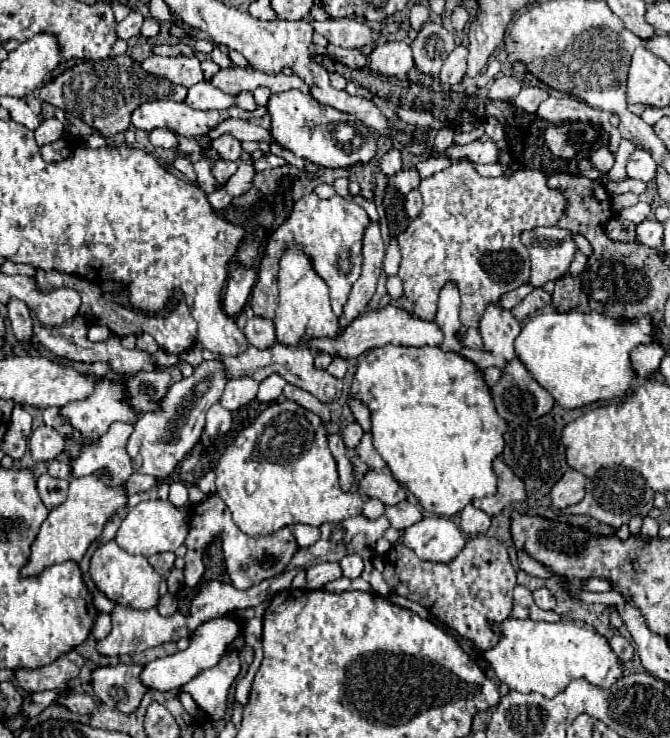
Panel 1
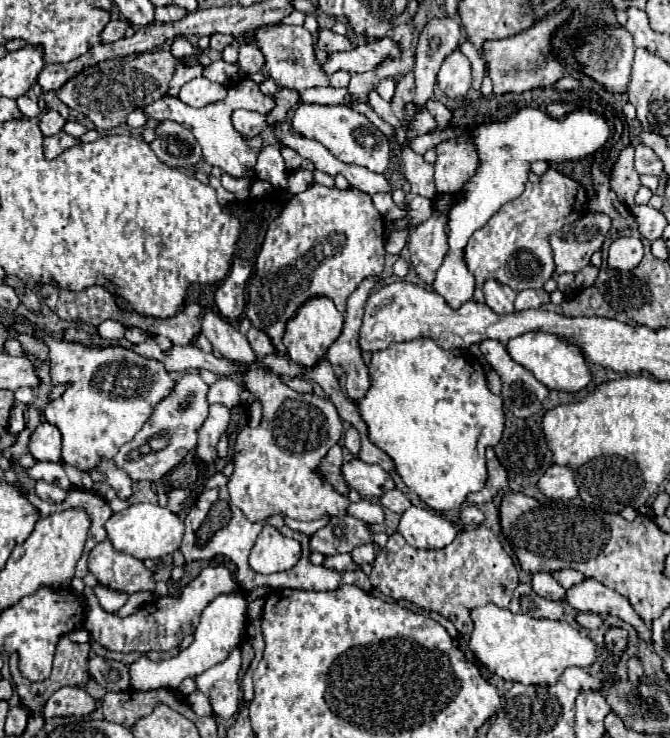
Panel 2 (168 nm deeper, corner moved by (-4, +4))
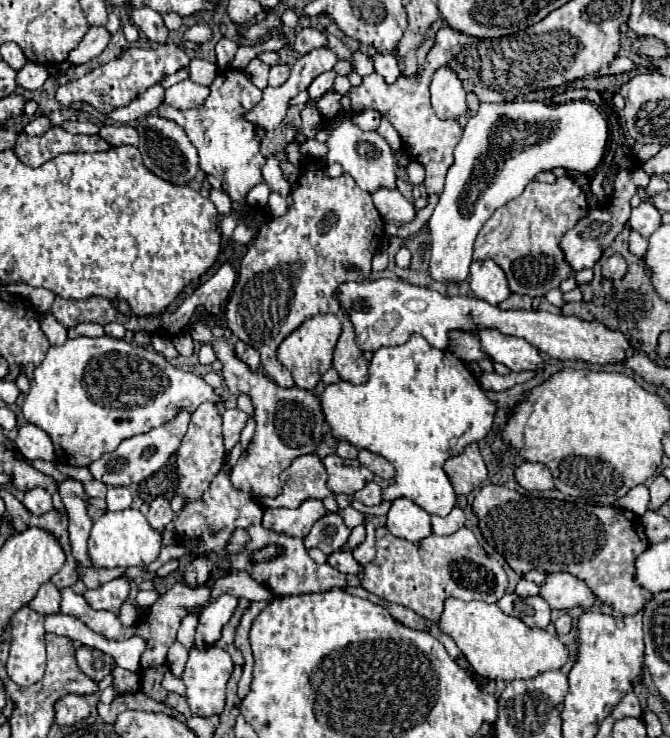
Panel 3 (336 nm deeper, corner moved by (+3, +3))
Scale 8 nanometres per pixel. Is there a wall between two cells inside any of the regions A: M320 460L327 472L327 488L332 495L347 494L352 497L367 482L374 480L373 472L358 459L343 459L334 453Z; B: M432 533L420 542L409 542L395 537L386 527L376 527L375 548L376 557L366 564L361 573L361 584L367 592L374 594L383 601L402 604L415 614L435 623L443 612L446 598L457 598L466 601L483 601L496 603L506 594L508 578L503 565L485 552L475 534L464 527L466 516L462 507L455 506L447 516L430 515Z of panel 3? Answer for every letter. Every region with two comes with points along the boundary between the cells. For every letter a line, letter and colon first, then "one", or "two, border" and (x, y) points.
A: one
B: two, border (464, 527), (446, 535), (432, 532)

